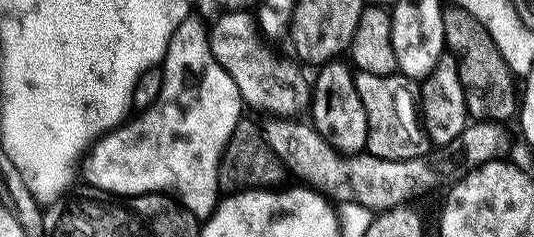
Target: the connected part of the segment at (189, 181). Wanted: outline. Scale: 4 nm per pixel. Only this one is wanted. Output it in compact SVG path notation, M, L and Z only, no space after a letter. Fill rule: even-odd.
M190 16L186 20L182 20L182 24L178 24L178 28L174 32L174 36L170 36L170 44L168 50L164 54L164 61L162 69L164 72L164 79L162 80L162 92L158 98L152 101L152 105L147 110L143 111L140 118L133 117L131 120L125 121L123 124L116 127L109 134L104 135L95 146L92 147L90 155L85 159L82 168L82 178L89 182L96 190L105 190L105 195L120 196L116 194L156 194L171 196L176 199L180 205L186 207L197 220L207 220L213 212L222 197L220 189L220 162L224 158L224 149L228 147L229 140L232 139L232 133L235 132L237 124L242 121L242 112L245 113L246 107L244 99L241 98L238 92L238 84L234 84L234 80L230 76L230 72L226 72L226 68L222 68L222 64L218 62L212 51L212 44L210 41L210 30L200 18L197 16Z

